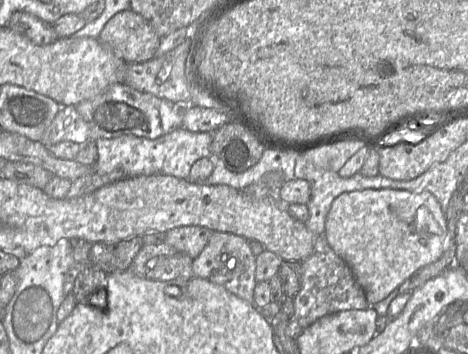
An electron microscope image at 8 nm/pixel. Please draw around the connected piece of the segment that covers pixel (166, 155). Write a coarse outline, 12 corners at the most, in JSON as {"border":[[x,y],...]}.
{"border":[[179,127],[157,139],[91,140],[92,172],[67,197],[129,176],[189,181],[211,157],[211,132]]}

